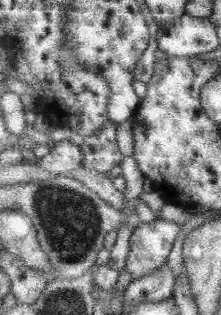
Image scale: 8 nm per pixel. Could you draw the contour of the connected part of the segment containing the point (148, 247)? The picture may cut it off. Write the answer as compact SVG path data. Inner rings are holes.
M158 218L135 228L125 267L133 281L151 276L166 266L180 231L180 223Z

